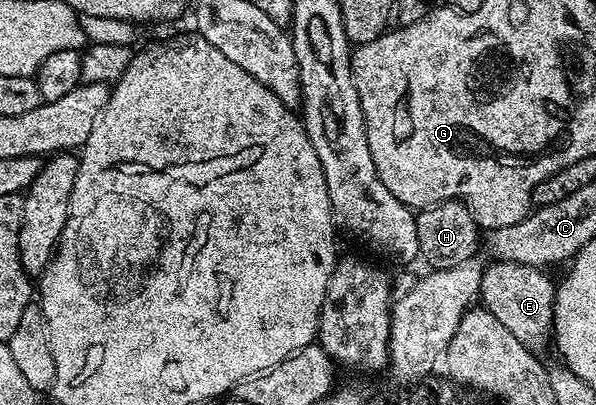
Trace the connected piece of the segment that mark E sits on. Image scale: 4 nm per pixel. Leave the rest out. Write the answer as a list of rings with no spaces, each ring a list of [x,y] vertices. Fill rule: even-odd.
[[[491,261],[484,268],[479,288],[482,308],[489,310],[497,323],[501,323],[531,353],[542,354],[542,349],[553,341],[553,311],[555,310],[556,282],[546,277],[537,265],[513,263],[512,261]]]

